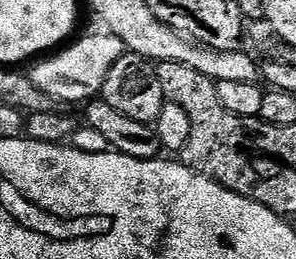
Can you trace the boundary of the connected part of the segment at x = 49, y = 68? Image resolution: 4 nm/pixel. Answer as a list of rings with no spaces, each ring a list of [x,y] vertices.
[[[108,34],[85,36],[82,40],[75,40],[68,46],[54,51],[48,58],[38,59],[32,65],[34,68],[28,69],[27,72],[29,80],[35,82],[35,86],[39,86],[39,90],[43,94],[47,94],[59,102],[81,99],[84,101],[86,98],[96,97],[101,91],[111,66],[126,51],[123,41]]]

